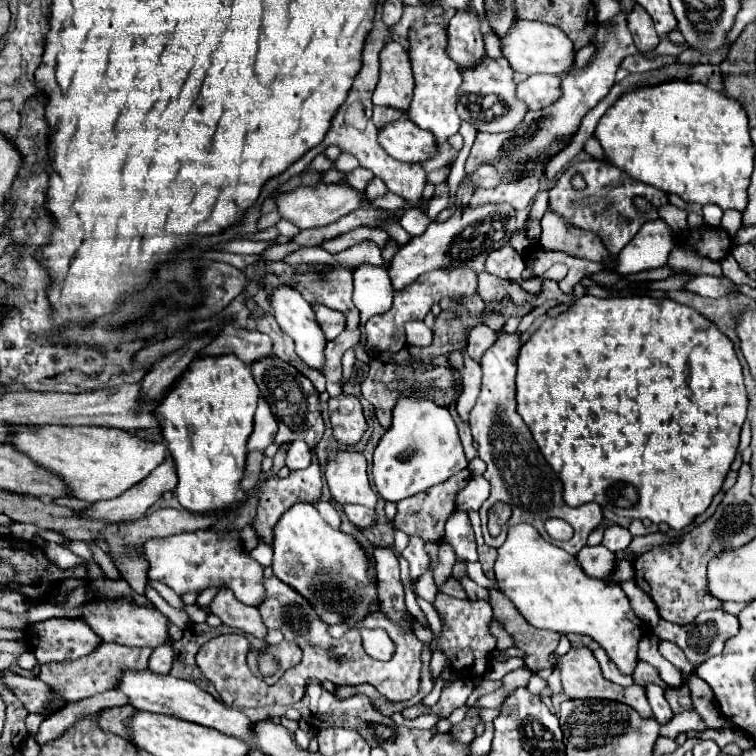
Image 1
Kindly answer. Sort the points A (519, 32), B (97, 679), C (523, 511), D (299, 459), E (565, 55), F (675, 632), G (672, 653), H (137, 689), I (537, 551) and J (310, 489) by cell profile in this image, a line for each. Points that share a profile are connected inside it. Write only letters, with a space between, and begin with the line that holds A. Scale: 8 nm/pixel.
A E
B
C
D
F
G
H
I
J

